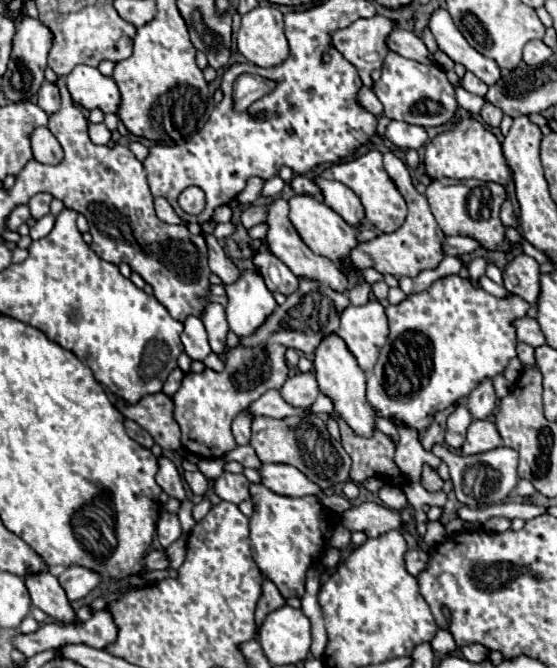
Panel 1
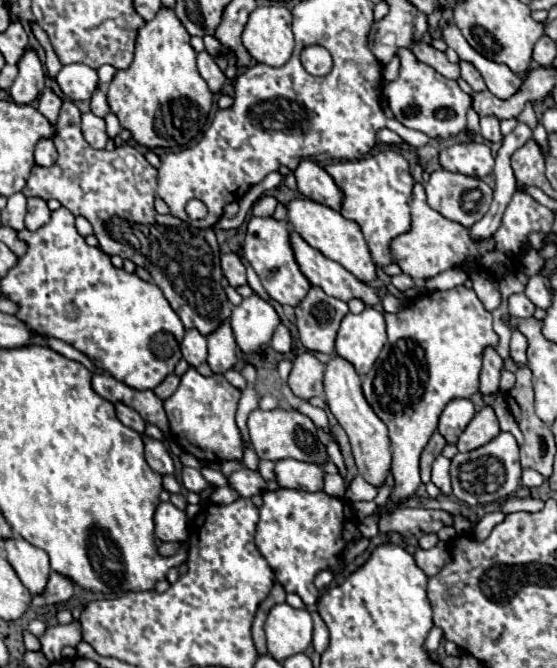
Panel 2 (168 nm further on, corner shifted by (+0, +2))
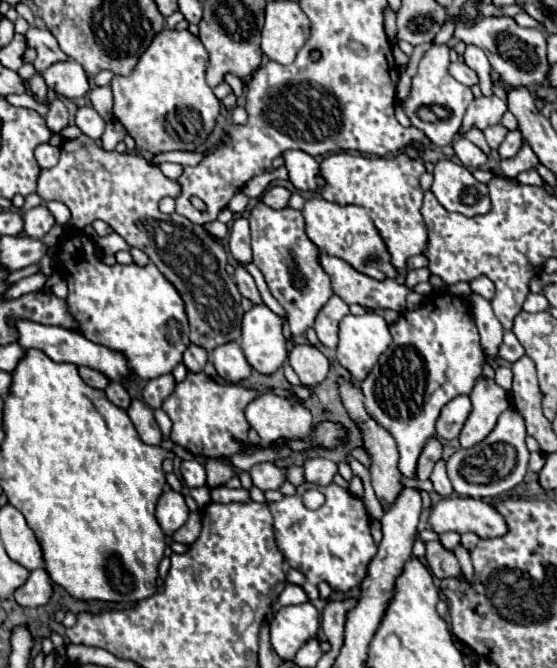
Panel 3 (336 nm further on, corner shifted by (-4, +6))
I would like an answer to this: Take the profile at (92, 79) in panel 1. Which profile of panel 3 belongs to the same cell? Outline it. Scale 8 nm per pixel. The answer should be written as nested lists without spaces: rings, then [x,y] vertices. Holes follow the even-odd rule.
[[[61,61],[43,71],[45,83],[61,97],[75,99],[89,91],[89,75],[77,61]]]

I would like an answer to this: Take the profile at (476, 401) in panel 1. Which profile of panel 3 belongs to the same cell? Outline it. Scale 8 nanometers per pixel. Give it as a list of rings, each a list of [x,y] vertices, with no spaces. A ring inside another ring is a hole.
[[[479,295],[469,297],[469,305],[473,311],[473,317],[477,321],[477,329],[481,335],[481,347],[489,361],[495,361],[499,355],[499,345],[503,343],[503,327],[493,315],[491,303]]]

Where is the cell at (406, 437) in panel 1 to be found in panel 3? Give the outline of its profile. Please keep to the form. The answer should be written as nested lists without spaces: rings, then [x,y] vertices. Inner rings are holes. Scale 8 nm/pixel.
[[[477,379],[469,397],[473,409],[459,435],[459,443],[464,449],[481,443],[497,425],[499,415],[511,405],[507,391],[491,379]]]

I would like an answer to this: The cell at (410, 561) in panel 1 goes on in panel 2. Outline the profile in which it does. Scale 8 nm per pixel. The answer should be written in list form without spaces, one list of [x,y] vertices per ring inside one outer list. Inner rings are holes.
[[[439,543],[439,545],[435,545],[435,547],[429,549],[429,551],[425,551],[425,549],[417,549],[417,551],[415,551],[415,561],[417,561],[417,565],[419,565],[429,577],[437,575],[437,573],[443,569],[443,565],[449,563],[449,559],[451,559],[451,553],[449,553],[449,547],[447,547],[445,543]]]

